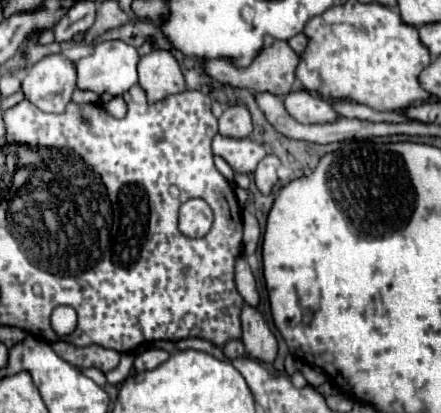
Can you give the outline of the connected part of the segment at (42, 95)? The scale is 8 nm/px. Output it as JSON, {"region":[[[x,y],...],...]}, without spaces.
{"region":[[[62,54],[46,56],[22,80],[26,100],[44,112],[62,112],[76,90],[76,70]]]}

